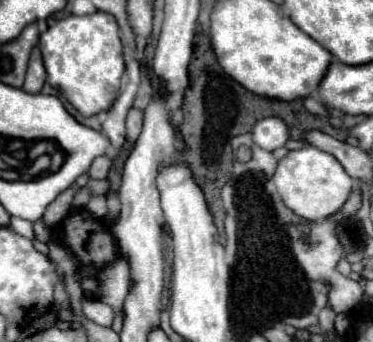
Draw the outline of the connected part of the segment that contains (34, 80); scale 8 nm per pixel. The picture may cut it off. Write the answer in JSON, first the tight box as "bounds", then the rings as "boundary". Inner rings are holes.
{"bounds":[22,47,46,93],"boundary":[[[34,47],[22,89],[26,93],[40,93],[44,81],[46,81],[46,71],[44,71],[44,65],[42,65],[42,55],[40,55],[40,49]]]}

